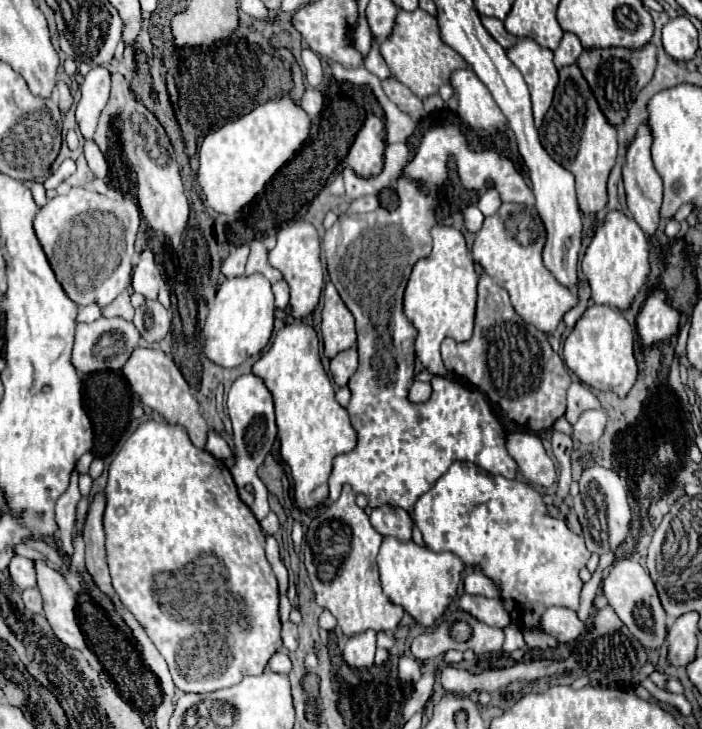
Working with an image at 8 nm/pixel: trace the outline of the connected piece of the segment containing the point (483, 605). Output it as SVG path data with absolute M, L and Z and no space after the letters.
M462 594L460 596L460 608L476 616L488 626L496 628L506 628L510 624L510 614L506 612L502 600L492 600L484 596L472 596L472 594Z

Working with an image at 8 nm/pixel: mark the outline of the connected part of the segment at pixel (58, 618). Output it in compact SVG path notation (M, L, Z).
M36 562L36 572L38 590L44 598L44 616L56 638L72 650L86 650L86 640L76 620L76 594L66 580L44 562Z

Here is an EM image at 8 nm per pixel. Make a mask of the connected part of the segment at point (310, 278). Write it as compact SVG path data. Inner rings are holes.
M296 220L282 226L276 234L276 246L268 254L270 266L282 272L284 280L290 286L290 306L294 318L308 316L320 300L320 292L324 288L324 270L320 264L320 238L316 228L306 220Z

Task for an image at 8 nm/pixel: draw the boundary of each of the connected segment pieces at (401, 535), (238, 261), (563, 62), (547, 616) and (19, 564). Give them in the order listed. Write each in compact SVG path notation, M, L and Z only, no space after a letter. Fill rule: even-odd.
M390 504L374 508L370 514L370 522L382 536L394 536L398 540L412 538L412 520L402 508L394 508Z
M241 244L235 246L230 252L230 256L222 262L222 274L224 278L236 278L236 276L242 276L244 274L244 266L246 266L246 260L248 260L248 254L250 254L250 245Z
M564 32L564 38L560 40L560 46L554 50L554 64L556 68L562 68L562 66L568 66L568 64L574 64L578 60L578 56L582 54L582 44L580 44L580 38L572 32Z
M554 606L542 614L538 628L540 632L556 638L558 642L572 642L582 634L584 622L578 620L574 610Z
M14 556L10 562L10 578L16 584L18 590L34 588L36 586L36 574L34 574L34 562L22 556Z

